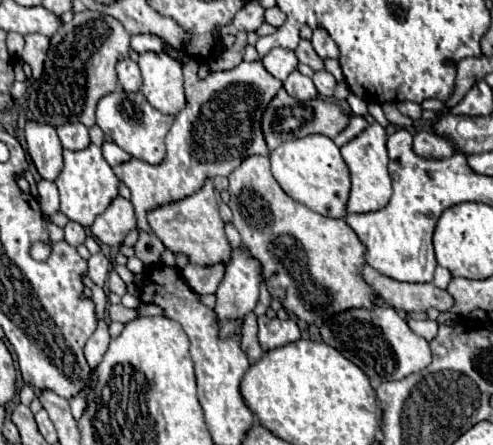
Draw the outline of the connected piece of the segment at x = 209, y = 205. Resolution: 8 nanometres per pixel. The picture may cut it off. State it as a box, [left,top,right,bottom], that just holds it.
[148,180,230,266]

